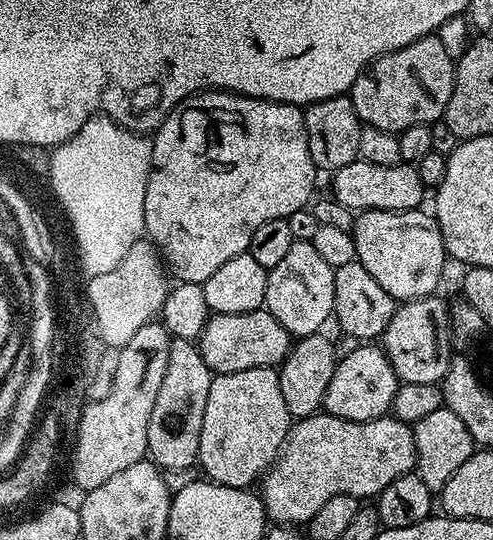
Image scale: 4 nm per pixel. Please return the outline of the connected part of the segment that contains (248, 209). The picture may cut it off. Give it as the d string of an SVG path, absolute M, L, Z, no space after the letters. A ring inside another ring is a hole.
M198 91L191 97L177 104L169 112L167 119L152 134L153 162L146 185L146 199L143 202L143 219L145 220L144 236L153 242L160 253L161 260L167 266L168 272L178 282L190 281L196 285L204 285L227 259L235 259L235 255L248 253L251 235L262 223L280 217L288 218L295 211L306 208L310 204L309 196L313 193L313 184L317 181L319 170L311 159L311 151L307 147L307 131L305 130L304 112L296 105L288 105L282 101L264 101L258 97L245 97L241 93L227 93L224 91Z

